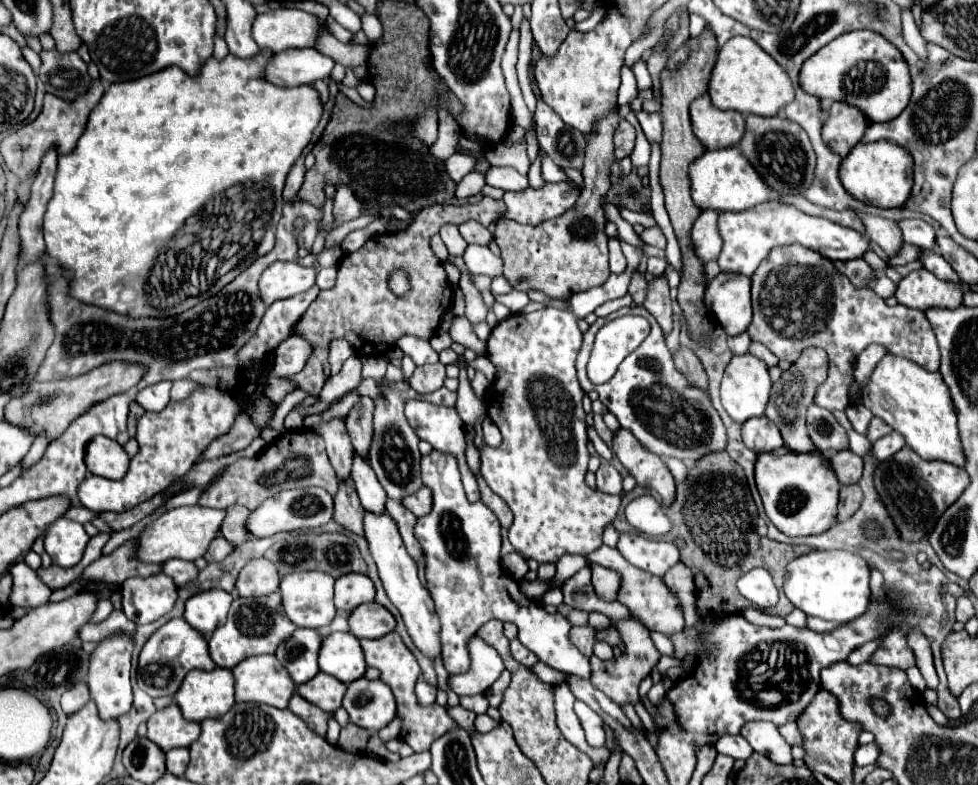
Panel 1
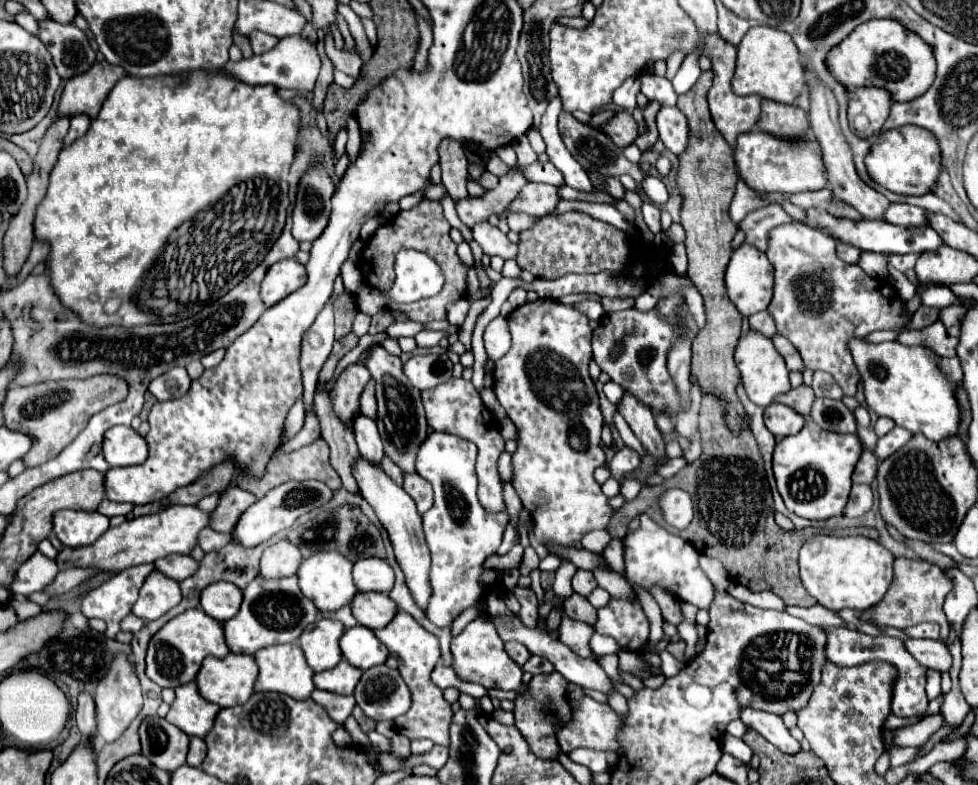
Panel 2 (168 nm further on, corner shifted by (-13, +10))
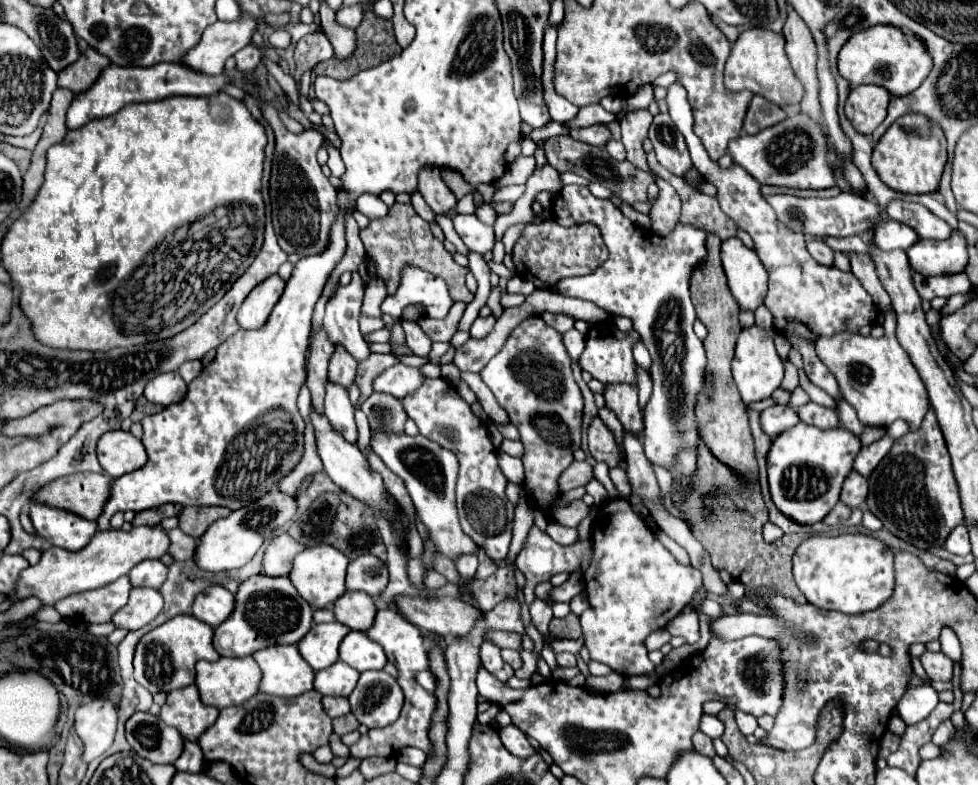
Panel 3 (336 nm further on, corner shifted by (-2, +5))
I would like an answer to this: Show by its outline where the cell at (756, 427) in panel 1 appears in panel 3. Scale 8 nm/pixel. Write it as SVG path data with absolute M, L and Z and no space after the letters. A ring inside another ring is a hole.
M771 406L761 412L761 428L769 438L777 438L795 424L799 424L799 416L791 406Z

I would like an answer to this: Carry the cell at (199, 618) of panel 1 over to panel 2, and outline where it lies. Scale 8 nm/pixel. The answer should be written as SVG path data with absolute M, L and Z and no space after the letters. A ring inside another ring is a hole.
M216 581L208 585L200 595L200 607L210 615L212 619L226 623L232 619L242 603L242 591L228 581Z

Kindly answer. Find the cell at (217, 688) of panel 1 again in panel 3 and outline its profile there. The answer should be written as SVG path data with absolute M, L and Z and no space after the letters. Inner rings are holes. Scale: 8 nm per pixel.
M249 656L245 658L219 658L217 662L207 662L207 660L199 660L197 662L197 690L201 696L201 702L207 706L215 706L215 708L227 708L227 706L237 706L243 704L245 700L249 700L251 696L257 694L259 688L259 680L261 680L261 672L259 666L255 664L255 660Z

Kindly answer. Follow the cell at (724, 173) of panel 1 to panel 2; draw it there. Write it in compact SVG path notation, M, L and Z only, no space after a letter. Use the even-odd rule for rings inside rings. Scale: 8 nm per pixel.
M752 129L750 133L742 133L738 137L734 159L740 177L756 191L778 191L790 195L798 191L824 189L828 185L818 139L798 139L798 143L790 143L790 139L778 139L778 135Z

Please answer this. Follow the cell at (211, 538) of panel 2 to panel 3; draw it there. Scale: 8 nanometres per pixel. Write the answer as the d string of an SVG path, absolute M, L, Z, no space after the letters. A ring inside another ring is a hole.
M179 528L169 530L169 536L171 536L171 552L169 554L175 560L191 560L195 556L195 550L197 550L197 540L195 538L187 536Z

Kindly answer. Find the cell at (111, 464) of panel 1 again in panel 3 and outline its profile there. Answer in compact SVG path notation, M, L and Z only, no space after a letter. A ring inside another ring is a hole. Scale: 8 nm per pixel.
M123 430L105 432L99 438L97 458L99 458L101 468L111 478L133 472L147 462L147 454L141 440L137 440L133 434L123 432Z

